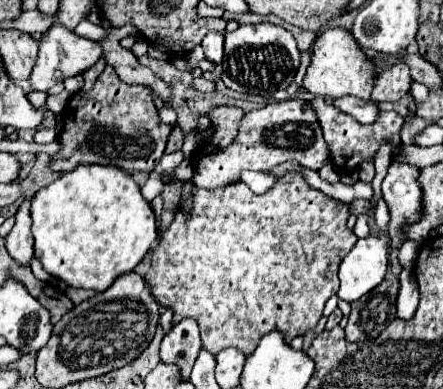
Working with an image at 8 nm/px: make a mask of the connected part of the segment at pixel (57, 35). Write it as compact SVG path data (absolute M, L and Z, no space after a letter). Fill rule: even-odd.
M52 26L48 32L42 34L42 40L40 40L38 60L36 60L36 66L34 66L32 76L30 76L32 92L50 90L54 84L64 82L70 76L86 72L90 66L94 66L102 58L102 54L104 54L104 50L102 50L102 46L98 42L80 38L74 32L64 30L62 26Z

